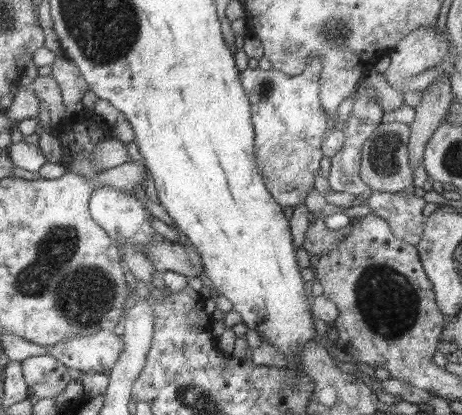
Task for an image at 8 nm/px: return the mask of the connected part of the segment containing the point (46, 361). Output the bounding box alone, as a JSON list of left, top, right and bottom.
[22,354,74,399]

